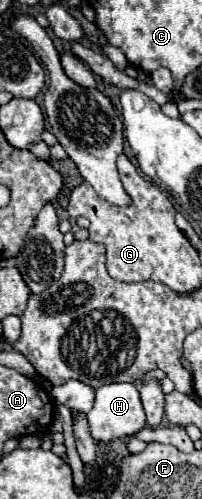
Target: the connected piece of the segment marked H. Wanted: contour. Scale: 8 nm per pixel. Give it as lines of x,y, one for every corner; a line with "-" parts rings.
110,383
96,389
96,401
94,407
86,413
90,433
96,441
112,441
112,439
124,439
128,435
134,435
146,425
146,415
140,403
138,389
132,383

